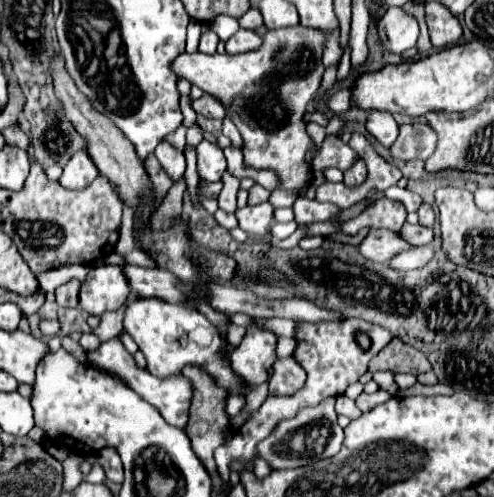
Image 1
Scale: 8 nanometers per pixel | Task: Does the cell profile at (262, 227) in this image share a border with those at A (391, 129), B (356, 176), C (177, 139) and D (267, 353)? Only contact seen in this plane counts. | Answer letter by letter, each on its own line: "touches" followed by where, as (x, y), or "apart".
A: apart
B: apart
C: apart
D: apart

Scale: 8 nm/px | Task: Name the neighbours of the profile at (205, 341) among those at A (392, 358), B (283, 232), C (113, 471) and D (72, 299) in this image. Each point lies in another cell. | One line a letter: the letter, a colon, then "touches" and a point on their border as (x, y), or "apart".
A: apart
B: apart
C: apart
D: apart

